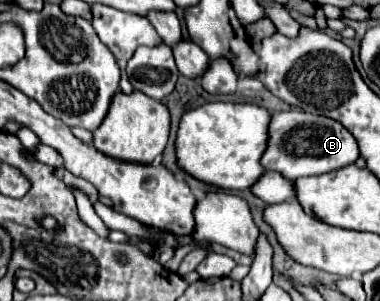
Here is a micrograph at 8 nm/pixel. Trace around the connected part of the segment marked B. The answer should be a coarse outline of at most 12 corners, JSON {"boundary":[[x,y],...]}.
{"boundary":[[306,111],[274,113],[260,159],[286,179],[358,157],[354,135]]}

